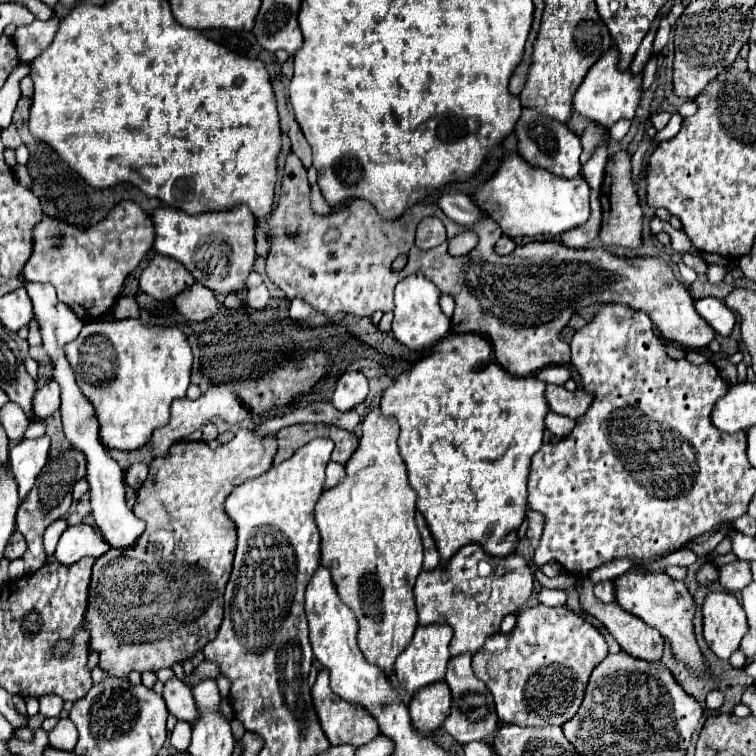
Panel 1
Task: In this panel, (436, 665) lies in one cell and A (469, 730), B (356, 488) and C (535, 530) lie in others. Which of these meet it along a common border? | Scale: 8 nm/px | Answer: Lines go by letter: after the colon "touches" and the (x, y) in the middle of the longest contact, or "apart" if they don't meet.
A: touches (446, 668)
B: touches (404, 648)
C: apart

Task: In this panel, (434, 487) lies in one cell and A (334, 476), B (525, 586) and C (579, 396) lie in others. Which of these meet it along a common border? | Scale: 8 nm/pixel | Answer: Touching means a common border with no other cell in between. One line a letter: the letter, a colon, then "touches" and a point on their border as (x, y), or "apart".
A: apart
B: touches (482, 547)
C: touches (546, 398)

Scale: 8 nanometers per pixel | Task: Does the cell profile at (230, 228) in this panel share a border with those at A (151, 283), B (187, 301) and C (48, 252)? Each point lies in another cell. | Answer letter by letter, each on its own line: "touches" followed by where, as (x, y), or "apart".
A: touches (179, 262)
B: touches (205, 286)
C: touches (154, 230)

